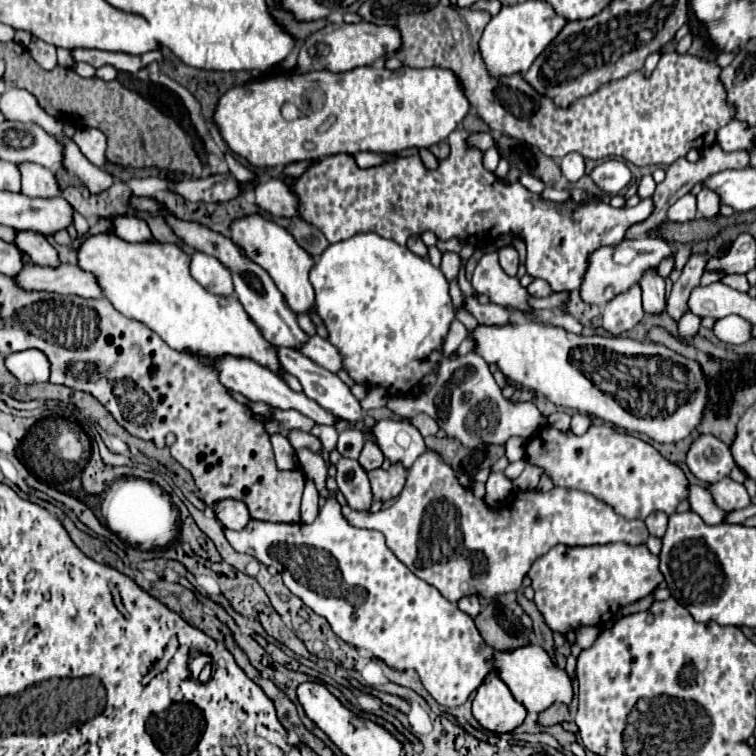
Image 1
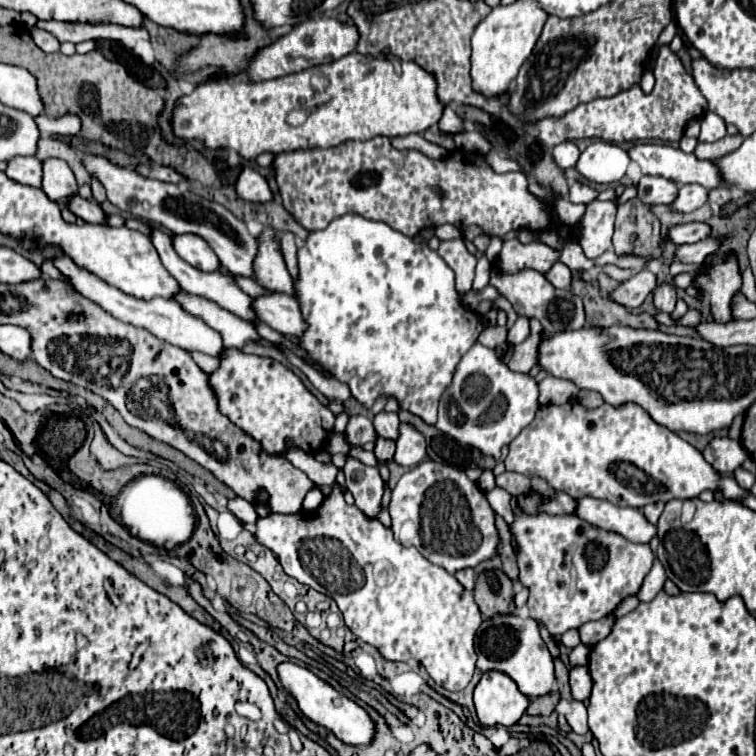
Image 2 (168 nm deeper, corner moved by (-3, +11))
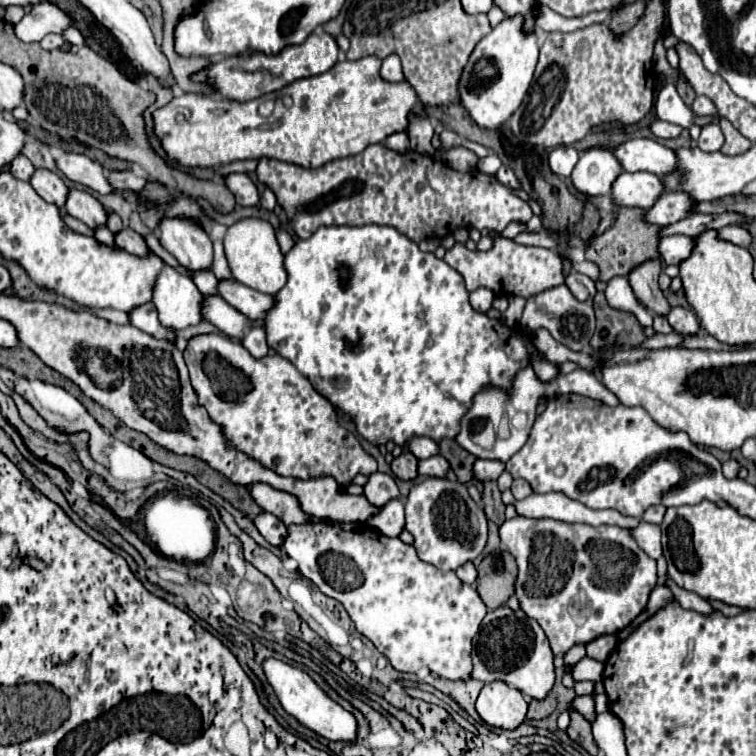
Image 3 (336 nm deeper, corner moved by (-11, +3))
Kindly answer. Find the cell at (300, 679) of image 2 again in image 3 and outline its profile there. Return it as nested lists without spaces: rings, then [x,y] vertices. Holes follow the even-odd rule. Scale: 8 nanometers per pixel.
[[[273,657],[265,659],[261,663],[261,667],[263,667],[267,683],[273,687],[281,707],[289,715],[293,715],[301,725],[305,725],[307,729],[313,729],[315,733],[319,733],[331,741],[347,741],[347,743],[355,741],[355,729],[357,729],[355,717],[349,711],[345,711],[341,705],[337,705],[333,699],[329,699],[325,695],[325,691],[307,673],[303,673],[297,667],[291,667],[289,663],[273,659]]]

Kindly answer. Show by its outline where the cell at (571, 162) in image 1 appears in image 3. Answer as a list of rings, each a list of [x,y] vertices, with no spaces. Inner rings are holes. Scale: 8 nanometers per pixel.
[[[557,147],[549,153],[549,167],[559,177],[569,177],[577,161],[579,161],[579,153],[573,147]]]

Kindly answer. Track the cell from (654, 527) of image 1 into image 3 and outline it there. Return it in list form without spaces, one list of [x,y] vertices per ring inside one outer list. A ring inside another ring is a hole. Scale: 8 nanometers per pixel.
[[[653,505],[649,507],[645,513],[643,513],[643,521],[647,523],[661,523],[663,521],[663,513],[665,513],[665,507],[663,505]]]

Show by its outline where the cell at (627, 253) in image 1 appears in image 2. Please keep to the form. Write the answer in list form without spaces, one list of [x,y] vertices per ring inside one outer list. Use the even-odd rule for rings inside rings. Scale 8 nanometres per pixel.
[[[685,223],[685,225],[675,225],[669,227],[665,233],[665,239],[669,239],[673,245],[691,245],[697,243],[705,237],[709,237],[709,225],[705,223]]]

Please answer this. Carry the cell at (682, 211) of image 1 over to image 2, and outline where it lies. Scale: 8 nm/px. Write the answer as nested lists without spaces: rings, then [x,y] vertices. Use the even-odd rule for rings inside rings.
[[[643,175],[639,181],[639,199],[651,205],[671,205],[679,195],[679,185],[663,177]]]

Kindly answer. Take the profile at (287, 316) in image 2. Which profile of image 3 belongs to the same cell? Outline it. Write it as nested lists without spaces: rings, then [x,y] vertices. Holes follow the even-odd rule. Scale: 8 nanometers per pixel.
[[[235,279],[217,281],[217,291],[227,303],[237,307],[241,313],[247,313],[251,319],[263,319],[263,313],[271,309],[271,295],[255,291]]]

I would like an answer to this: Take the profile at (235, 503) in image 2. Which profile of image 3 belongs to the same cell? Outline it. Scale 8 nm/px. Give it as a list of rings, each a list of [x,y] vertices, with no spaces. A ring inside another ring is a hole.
[[[261,513],[259,517],[253,519],[253,523],[273,547],[283,547],[287,539],[287,525],[279,517],[273,517],[271,513]]]

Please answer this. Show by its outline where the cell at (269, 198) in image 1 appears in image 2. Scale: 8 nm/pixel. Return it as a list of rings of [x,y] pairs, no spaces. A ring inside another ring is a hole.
[[[245,167],[237,179],[237,193],[245,201],[253,203],[269,203],[273,201],[273,191],[269,189],[269,183],[263,175],[259,175],[255,169]]]

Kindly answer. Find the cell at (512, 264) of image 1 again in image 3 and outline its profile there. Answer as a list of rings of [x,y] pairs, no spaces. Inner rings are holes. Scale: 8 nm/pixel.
[[[497,235],[493,239],[493,247],[489,251],[469,251],[465,245],[455,243],[455,247],[451,247],[445,253],[445,261],[463,275],[469,291],[475,291],[477,287],[487,287],[497,297],[519,295],[523,299],[529,299],[533,295],[539,295],[545,289],[563,285],[565,281],[563,261],[553,249],[519,245],[513,239],[507,239],[503,235]]]

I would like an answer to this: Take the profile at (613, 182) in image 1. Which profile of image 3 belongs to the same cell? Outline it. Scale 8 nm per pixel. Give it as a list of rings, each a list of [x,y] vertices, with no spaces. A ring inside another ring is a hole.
[[[591,149],[591,153],[583,153],[583,157],[577,161],[571,181],[575,189],[583,195],[607,195],[611,191],[611,181],[623,171],[619,161],[611,157],[611,153],[601,149]]]

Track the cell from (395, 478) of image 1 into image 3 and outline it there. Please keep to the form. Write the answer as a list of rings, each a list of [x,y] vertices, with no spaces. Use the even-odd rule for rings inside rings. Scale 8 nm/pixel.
[[[217,333],[191,337],[187,349],[183,351],[183,359],[195,377],[191,379],[191,385],[197,391],[199,403],[207,409],[211,421],[223,429],[227,445],[259,461],[263,467],[295,479],[333,477],[337,485],[349,485],[359,473],[371,475],[377,471],[377,461],[363,451],[353,433],[339,427],[333,405],[313,389],[313,385],[291,365],[291,361],[279,355],[255,359],[243,345],[237,345]],[[197,369],[203,379],[197,379]]]

